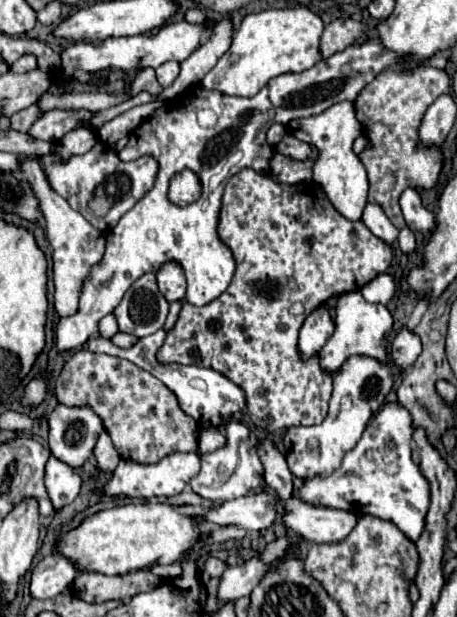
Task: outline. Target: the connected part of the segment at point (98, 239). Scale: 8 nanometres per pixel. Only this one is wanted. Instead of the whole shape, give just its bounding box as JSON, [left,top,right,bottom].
[21,158,105,317]

